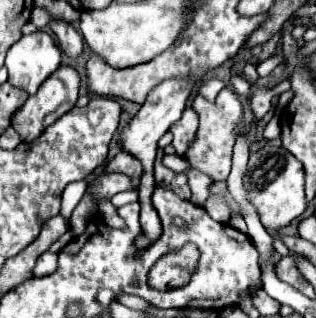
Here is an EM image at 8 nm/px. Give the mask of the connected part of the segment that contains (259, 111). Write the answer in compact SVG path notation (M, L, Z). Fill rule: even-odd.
M286 79L273 89L262 89L262 87L254 85L252 99L250 99L250 105L252 105L252 111L254 111L254 119L262 119L270 111L270 101L272 101L273 97L290 89L290 79Z

